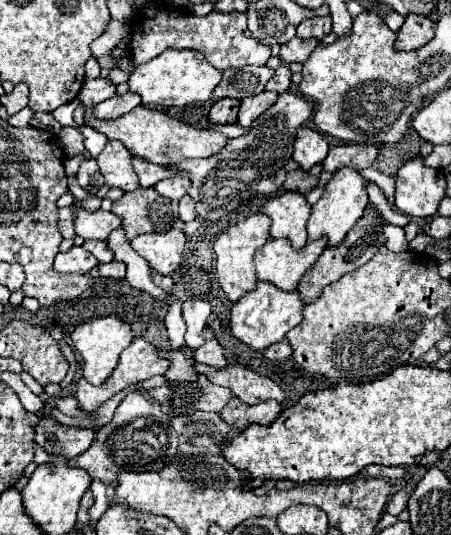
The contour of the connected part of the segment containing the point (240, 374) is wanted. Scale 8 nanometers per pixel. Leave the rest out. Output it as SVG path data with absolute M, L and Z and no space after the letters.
M197 363L197 371L203 373L211 383L229 387L233 395L239 397L247 405L255 405L267 399L275 399L281 403L285 397L281 387L275 381L255 373L253 369L245 365L227 365L223 369L213 369L209 365Z

